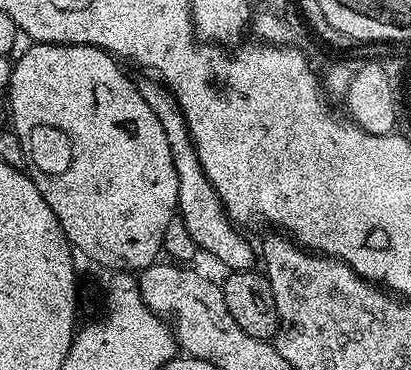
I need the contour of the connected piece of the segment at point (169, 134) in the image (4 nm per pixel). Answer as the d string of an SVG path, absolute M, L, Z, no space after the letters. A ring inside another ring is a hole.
M140 77L135 80L136 88L142 93L142 101L150 105L154 117L166 132L166 141L170 145L170 157L174 157L174 173L178 173L178 201L176 209L182 225L186 225L186 233L196 242L197 248L208 255L213 255L228 271L251 271L257 266L258 251L243 239L241 228L229 219L224 211L220 198L206 173L202 169L202 161L198 161L196 146L192 140L190 129L186 125L186 117L172 96L171 91L155 77Z

